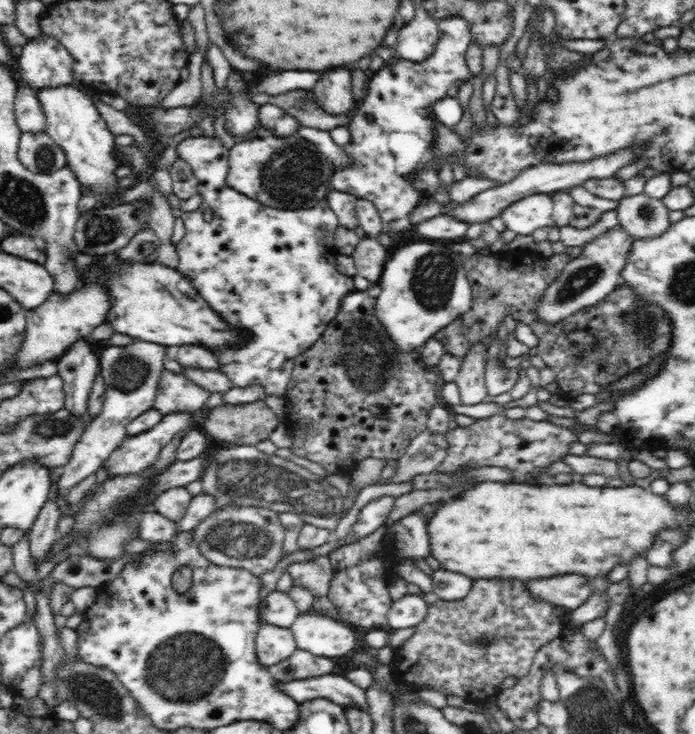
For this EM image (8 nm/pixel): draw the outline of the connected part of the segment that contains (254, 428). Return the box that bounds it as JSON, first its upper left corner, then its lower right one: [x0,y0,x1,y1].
[202,399,279,446]

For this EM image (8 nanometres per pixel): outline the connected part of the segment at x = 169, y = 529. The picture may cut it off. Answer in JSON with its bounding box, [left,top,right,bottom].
[137,509,176,543]

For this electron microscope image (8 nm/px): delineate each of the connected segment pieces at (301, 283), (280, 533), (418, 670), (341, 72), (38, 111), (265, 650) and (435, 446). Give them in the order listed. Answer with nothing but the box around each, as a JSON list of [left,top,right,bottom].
[[175,136,356,398],[192,506,284,577],[392,580,565,705],[314,68,354,116],[14,86,46,134],[256,622,296,667],[391,430,448,484]]

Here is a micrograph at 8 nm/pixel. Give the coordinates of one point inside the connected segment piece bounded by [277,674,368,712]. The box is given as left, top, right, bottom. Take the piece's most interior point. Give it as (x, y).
(337, 689)

